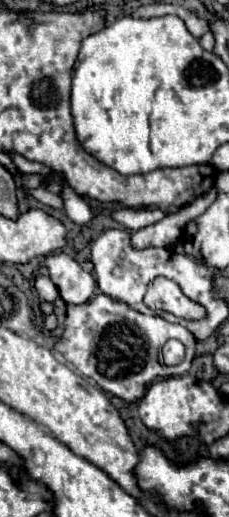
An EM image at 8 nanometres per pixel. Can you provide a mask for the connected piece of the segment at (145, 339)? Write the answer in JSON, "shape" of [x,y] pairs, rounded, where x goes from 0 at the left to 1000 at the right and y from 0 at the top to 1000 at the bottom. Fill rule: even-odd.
{"shape":[[[419,569],[376,588],[288,588],[279,646],[245,665],[245,681],[262,681],[358,727],[402,731],[454,758],[585,778],[629,766],[638,743],[664,735],[812,723],[856,685],[856,658],[786,627],[725,623],[707,611],[585,603],[524,580]],[[734,654],[777,654],[812,669],[812,692],[777,708],[716,708],[690,700],[690,681]]]}

